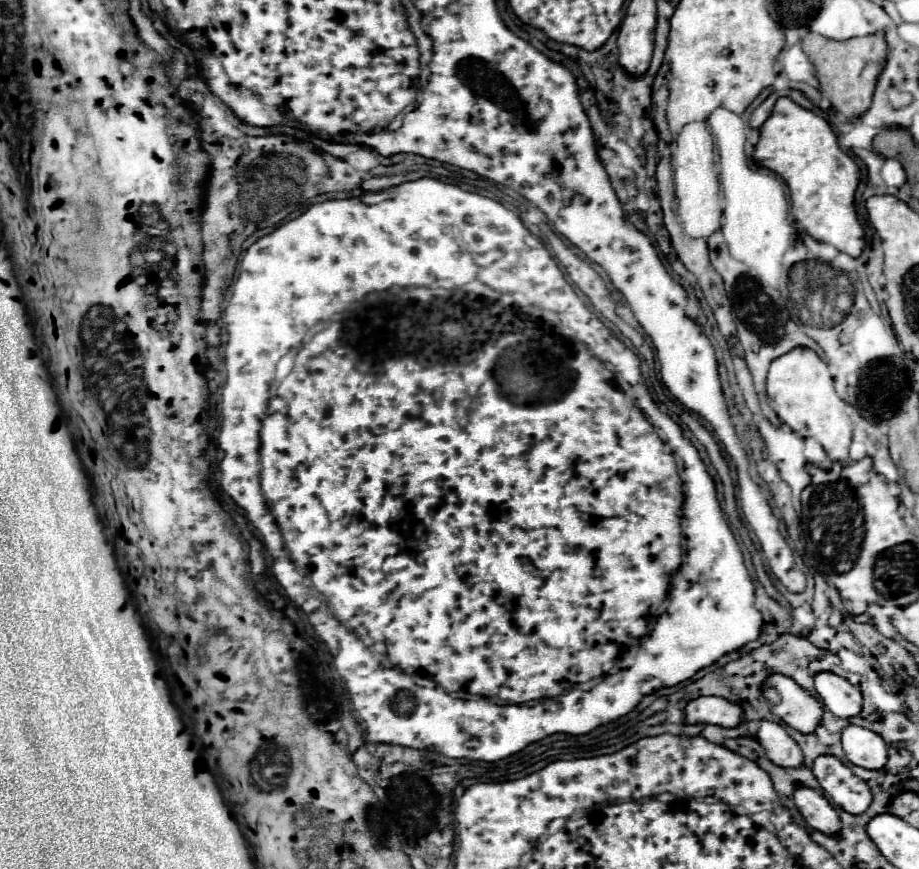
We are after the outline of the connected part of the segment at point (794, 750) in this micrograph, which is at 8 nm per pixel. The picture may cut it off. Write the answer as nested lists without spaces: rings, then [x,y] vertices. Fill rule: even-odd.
[[[761,720],[757,730],[757,740],[765,748],[767,758],[775,766],[797,768],[801,766],[801,748],[793,738],[785,732],[785,728],[771,720]]]

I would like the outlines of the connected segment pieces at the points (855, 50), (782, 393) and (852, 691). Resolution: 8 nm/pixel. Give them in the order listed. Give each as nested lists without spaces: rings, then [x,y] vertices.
[[[809,32],[803,38],[801,46],[815,66],[815,76],[819,80],[821,94],[829,98],[833,108],[845,114],[847,118],[861,116],[871,106],[875,84],[885,64],[885,56],[887,56],[885,34],[871,34],[863,38],[851,38],[851,40],[837,42],[837,40],[829,40],[825,36]]]
[[[791,350],[781,358],[773,360],[769,368],[767,382],[769,406],[775,410],[779,420],[793,428],[803,438],[815,438],[833,462],[849,462],[851,444],[851,420],[847,414],[847,404],[837,396],[833,388],[833,374],[829,363],[821,359],[813,350]]]
[[[819,672],[815,676],[815,690],[823,704],[839,718],[851,718],[861,712],[861,692],[833,672]]]

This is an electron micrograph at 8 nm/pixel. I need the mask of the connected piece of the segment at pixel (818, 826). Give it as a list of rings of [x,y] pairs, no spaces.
[[[799,786],[793,792],[793,802],[811,828],[823,834],[837,834],[837,830],[841,830],[837,810],[829,804],[829,800],[821,792]]]

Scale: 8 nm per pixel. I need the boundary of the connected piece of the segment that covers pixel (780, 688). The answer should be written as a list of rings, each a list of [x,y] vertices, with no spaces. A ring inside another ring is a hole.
[[[771,674],[765,680],[765,686],[773,688],[781,696],[781,700],[771,706],[771,710],[777,718],[783,720],[783,724],[803,734],[815,732],[823,716],[823,708],[815,696],[803,690],[793,678],[783,674]]]

